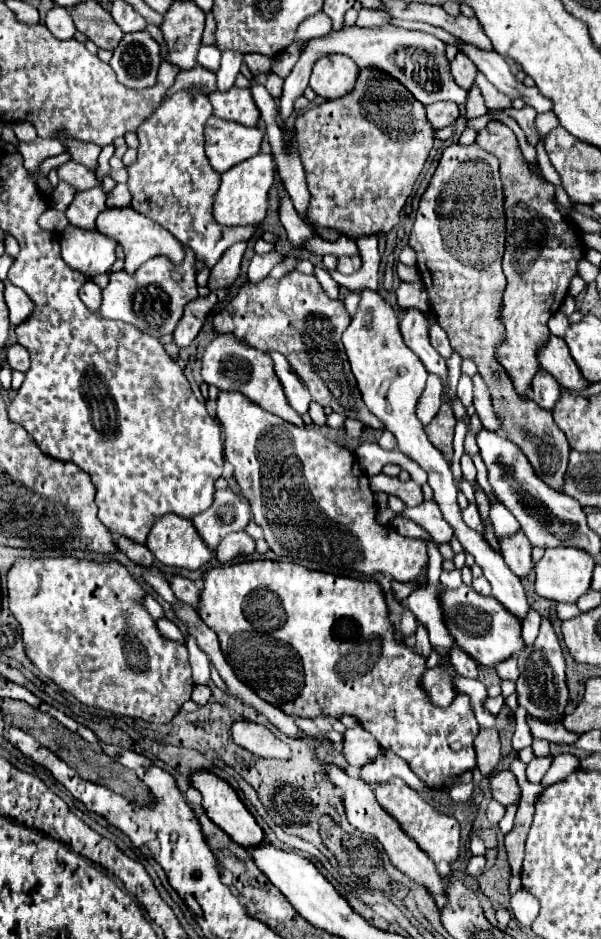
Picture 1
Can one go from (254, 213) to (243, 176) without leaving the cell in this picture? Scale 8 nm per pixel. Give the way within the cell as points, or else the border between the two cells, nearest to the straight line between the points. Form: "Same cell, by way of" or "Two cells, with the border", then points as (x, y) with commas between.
Same cell, by way of (248, 194)

